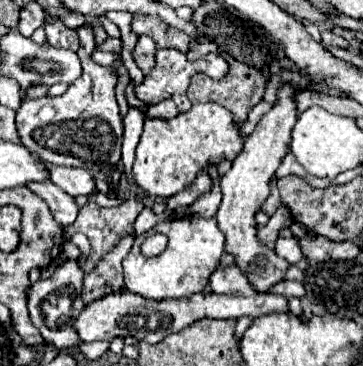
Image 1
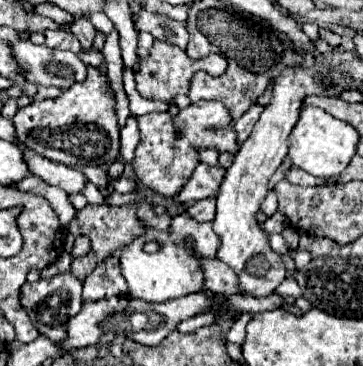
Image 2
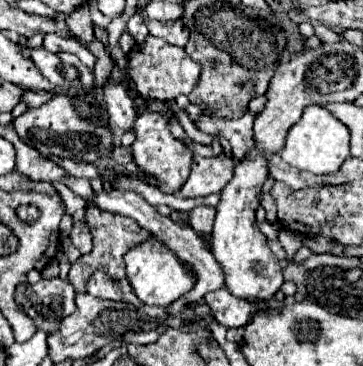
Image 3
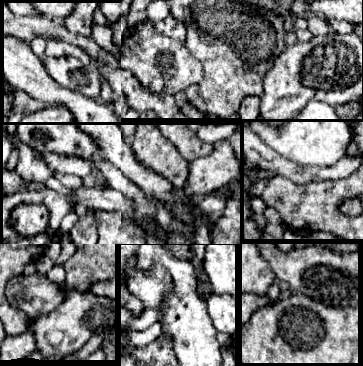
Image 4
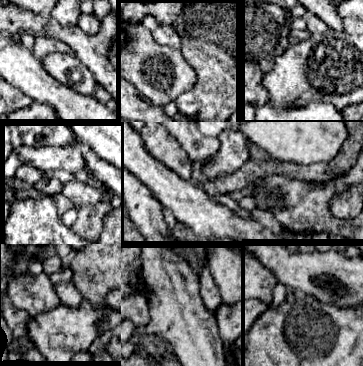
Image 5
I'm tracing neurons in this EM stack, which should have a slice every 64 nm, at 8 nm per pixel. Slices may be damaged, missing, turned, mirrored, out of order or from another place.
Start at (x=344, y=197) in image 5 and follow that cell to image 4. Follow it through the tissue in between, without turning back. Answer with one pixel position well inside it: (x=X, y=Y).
(x=354, y=207)

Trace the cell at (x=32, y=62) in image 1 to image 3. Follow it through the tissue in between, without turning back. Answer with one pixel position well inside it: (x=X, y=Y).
(x=64, y=70)

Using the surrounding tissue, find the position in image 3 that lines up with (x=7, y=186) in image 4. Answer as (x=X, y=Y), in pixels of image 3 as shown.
(x=4, y=184)

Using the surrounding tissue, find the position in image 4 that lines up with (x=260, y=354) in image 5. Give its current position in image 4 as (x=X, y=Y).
(x=251, y=348)

